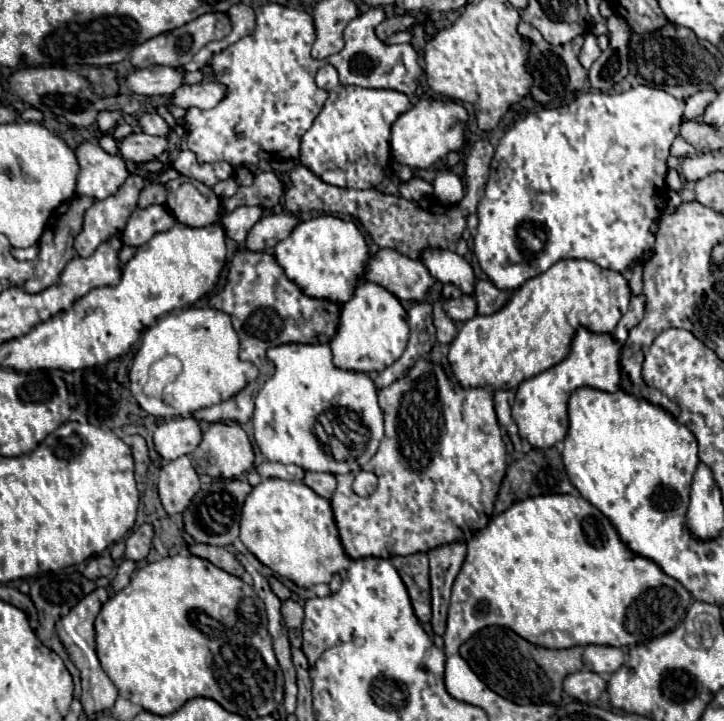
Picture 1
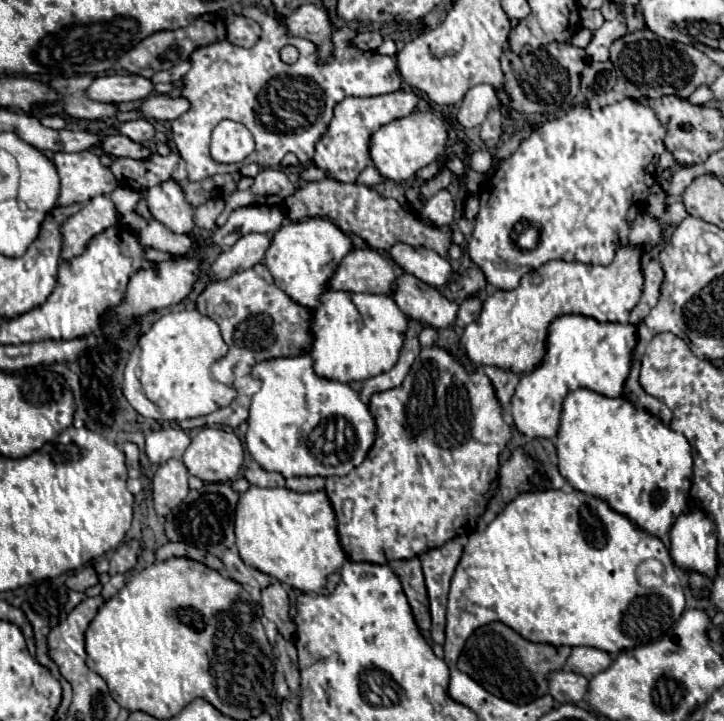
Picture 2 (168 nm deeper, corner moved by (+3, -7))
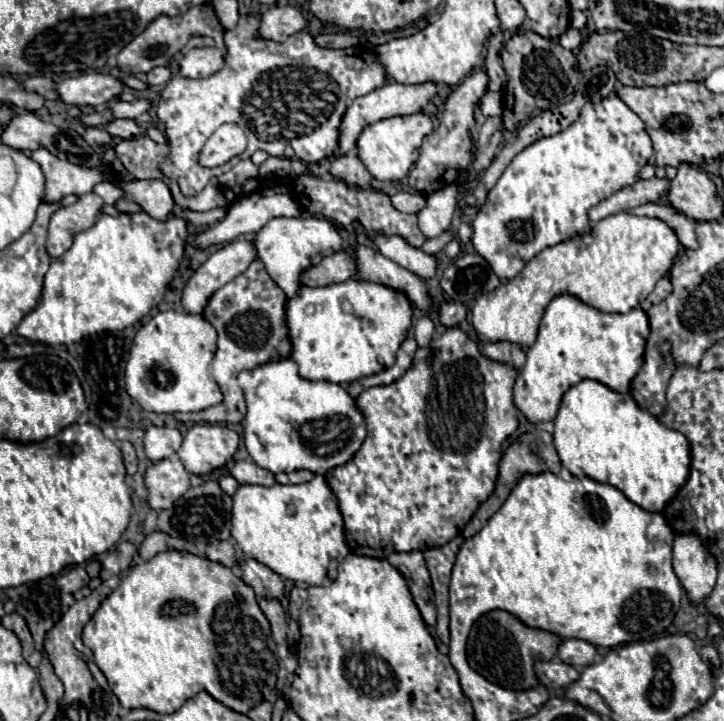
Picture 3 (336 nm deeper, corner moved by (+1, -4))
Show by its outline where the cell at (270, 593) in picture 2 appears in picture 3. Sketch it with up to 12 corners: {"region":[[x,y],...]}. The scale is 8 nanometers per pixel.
{"region":[[252,558],[240,562],[242,580],[258,600],[282,600],[284,582]]}

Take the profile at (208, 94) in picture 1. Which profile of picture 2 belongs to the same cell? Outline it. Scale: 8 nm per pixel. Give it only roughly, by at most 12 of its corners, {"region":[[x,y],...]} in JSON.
{"region":[[152,93],[138,105],[140,119],[172,121],[186,113],[184,97]]}

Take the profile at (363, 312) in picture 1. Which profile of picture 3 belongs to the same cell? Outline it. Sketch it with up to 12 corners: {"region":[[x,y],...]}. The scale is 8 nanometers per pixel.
{"region":[[366,280],[288,300],[306,380],[350,384],[396,362],[412,304]]}

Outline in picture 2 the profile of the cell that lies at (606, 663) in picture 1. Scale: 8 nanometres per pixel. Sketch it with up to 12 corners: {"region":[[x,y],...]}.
{"region":[[574,647],[564,667],[584,677],[604,671],[606,651]]}

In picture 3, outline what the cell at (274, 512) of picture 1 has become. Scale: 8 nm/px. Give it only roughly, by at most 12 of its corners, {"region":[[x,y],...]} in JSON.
{"region":[[324,476],[240,486],[246,558],[322,586],[350,552]]}

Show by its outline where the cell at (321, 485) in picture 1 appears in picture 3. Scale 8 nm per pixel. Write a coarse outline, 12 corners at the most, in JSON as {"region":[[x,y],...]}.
{"region":[[308,470],[276,474],[280,484],[304,484],[314,478]]}

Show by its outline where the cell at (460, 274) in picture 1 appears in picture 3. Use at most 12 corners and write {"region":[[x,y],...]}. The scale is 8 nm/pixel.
{"region":[[378,236],[386,258],[420,278],[436,276],[436,258],[402,236]]}

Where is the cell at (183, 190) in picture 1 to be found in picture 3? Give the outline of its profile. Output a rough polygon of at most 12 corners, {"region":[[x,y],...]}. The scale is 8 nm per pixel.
{"region":[[162,180],[120,182],[126,196],[152,218],[174,214],[174,198]]}

